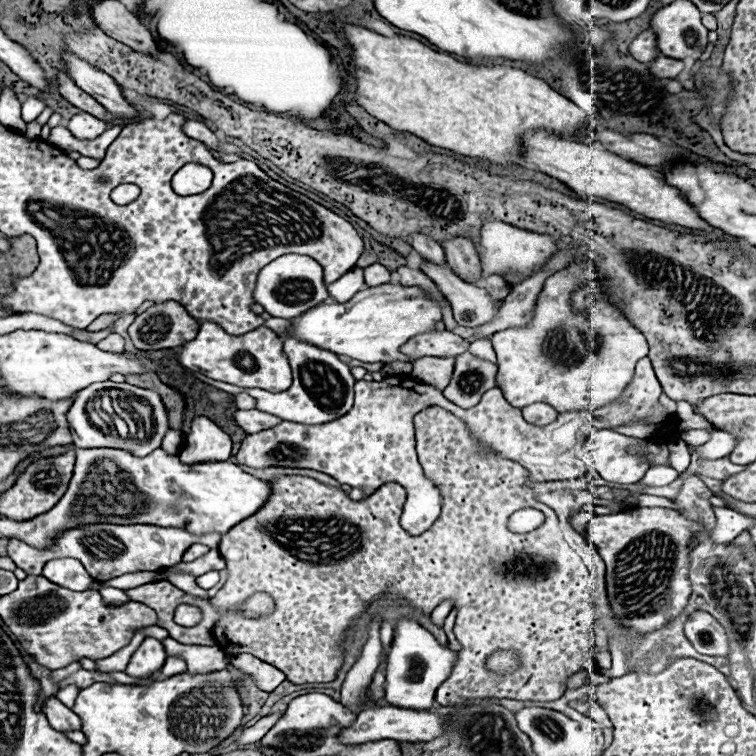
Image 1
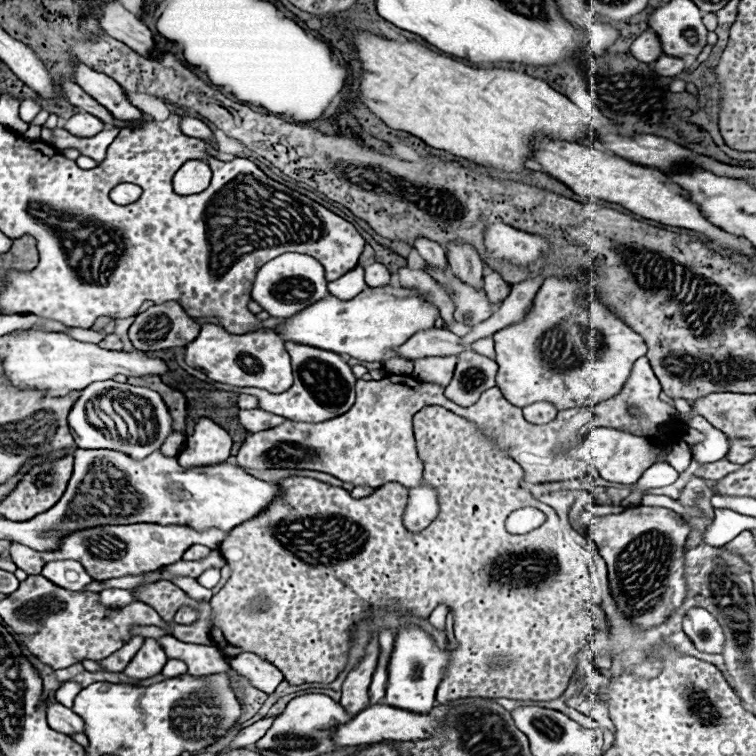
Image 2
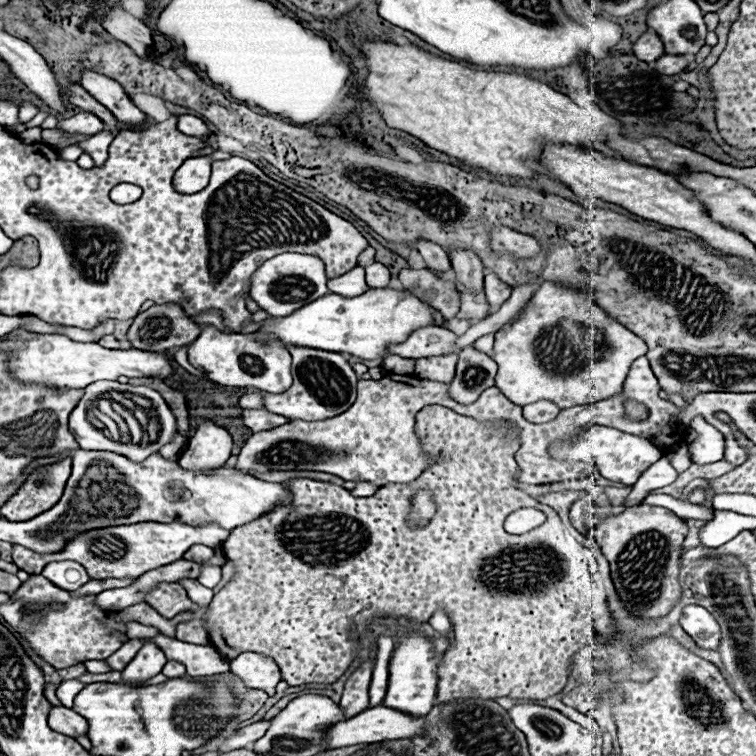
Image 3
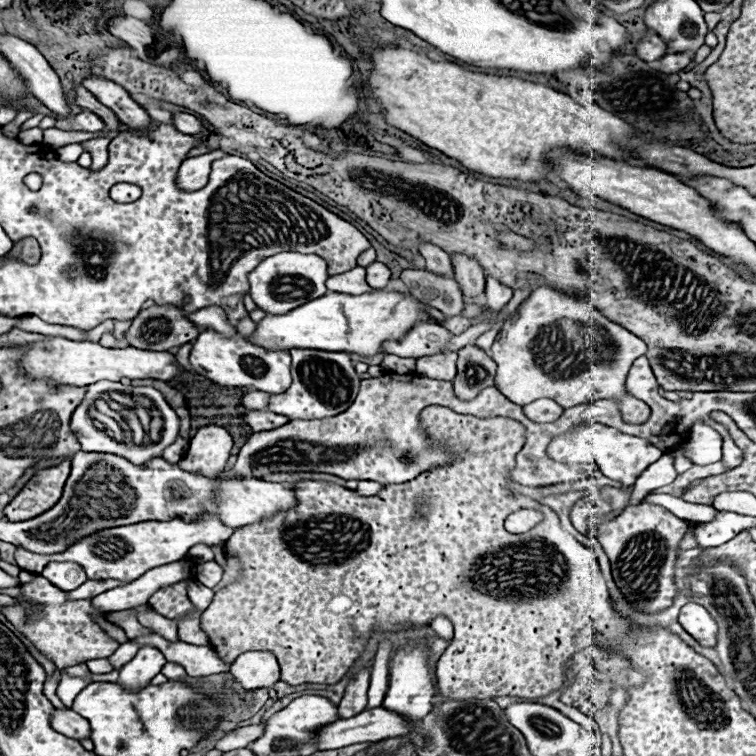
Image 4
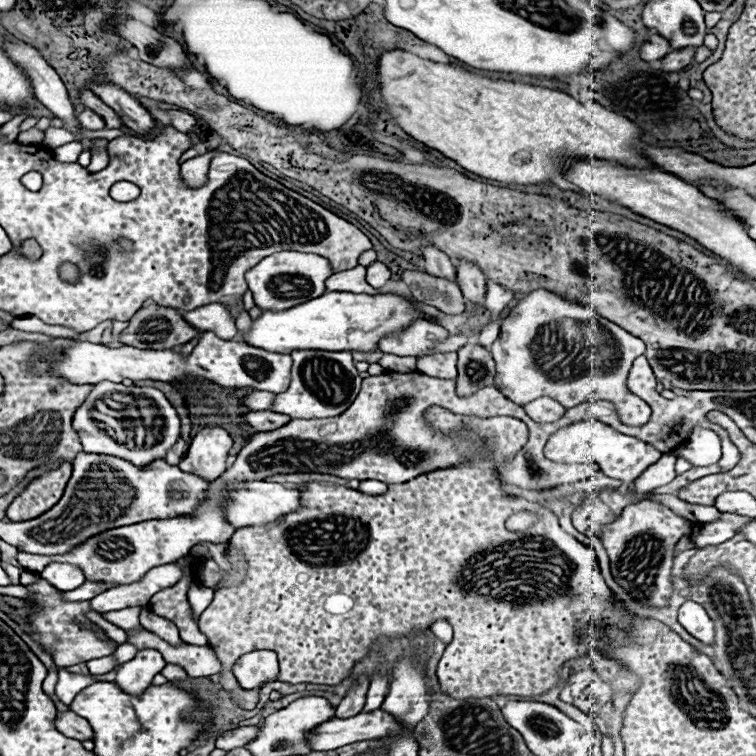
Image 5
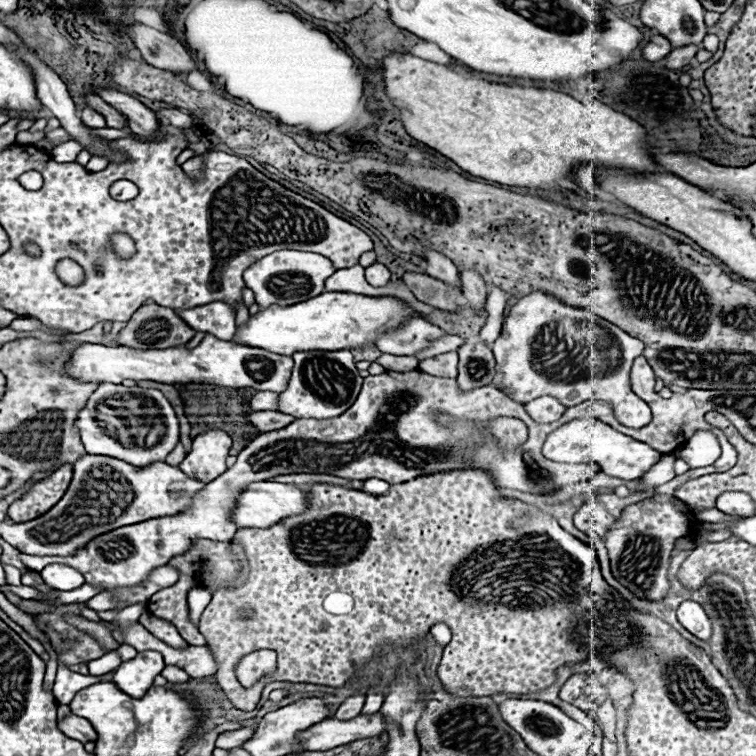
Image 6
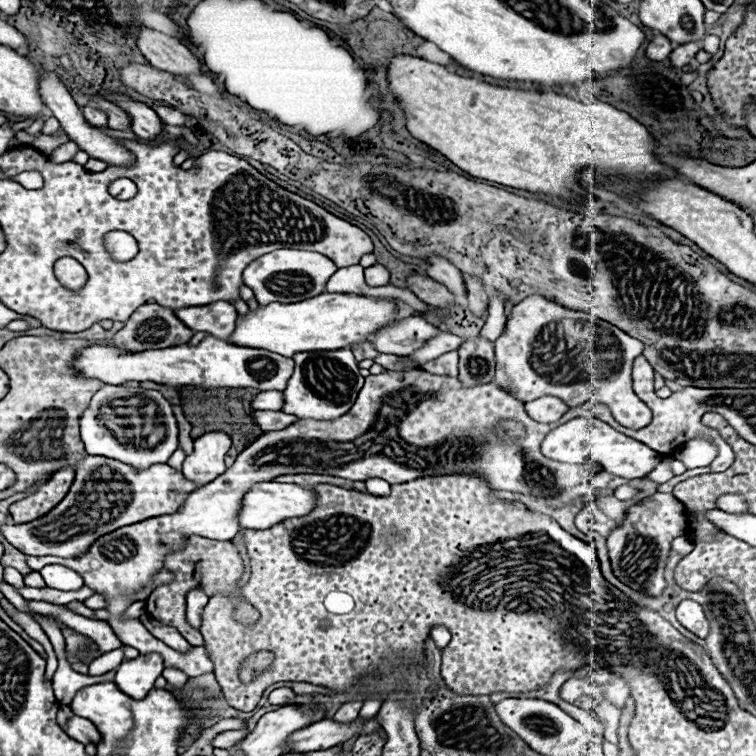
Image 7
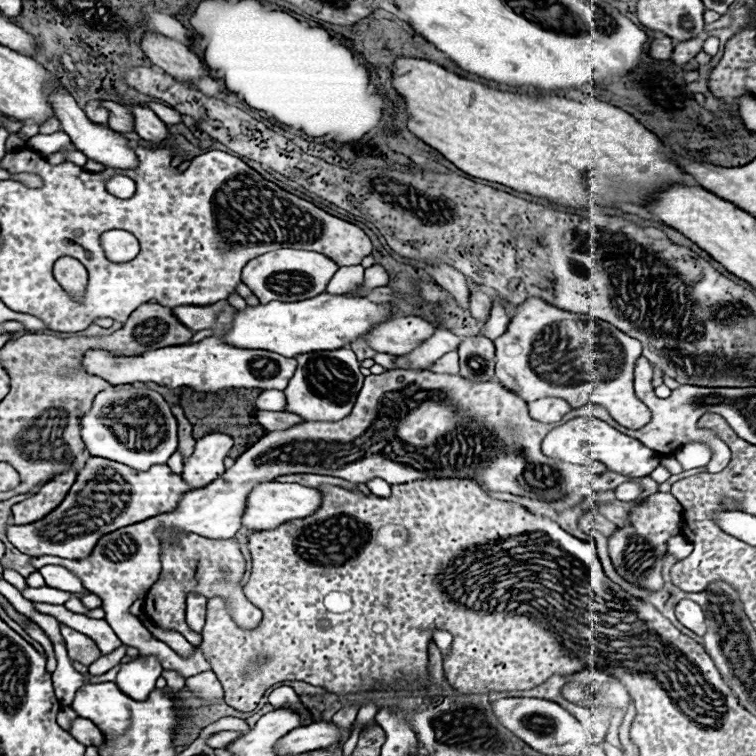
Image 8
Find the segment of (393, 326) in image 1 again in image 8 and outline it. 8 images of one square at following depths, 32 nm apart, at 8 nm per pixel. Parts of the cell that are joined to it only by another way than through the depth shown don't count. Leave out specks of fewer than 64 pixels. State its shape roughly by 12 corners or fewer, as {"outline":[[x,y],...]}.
{"outline":[[350,294],[246,306],[228,346],[286,358],[336,350],[390,320]]}

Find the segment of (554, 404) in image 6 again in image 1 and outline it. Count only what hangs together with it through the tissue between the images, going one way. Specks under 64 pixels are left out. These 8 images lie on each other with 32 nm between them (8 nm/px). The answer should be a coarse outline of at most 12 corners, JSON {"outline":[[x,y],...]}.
{"outline":[[546,402],[524,406],[526,422],[550,424],[558,416]]}

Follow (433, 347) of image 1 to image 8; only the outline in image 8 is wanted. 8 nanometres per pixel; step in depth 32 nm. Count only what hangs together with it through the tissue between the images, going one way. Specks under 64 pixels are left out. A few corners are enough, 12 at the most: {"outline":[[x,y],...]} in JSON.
{"outline":[[418,316],[376,324],[364,340],[376,352],[412,352],[430,332]]}

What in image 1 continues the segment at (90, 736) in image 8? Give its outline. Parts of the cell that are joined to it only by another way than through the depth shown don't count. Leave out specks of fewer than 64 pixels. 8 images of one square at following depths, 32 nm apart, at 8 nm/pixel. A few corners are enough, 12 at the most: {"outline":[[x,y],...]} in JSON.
{"outline":[[54,696],[42,708],[54,730],[82,730],[80,718]]}

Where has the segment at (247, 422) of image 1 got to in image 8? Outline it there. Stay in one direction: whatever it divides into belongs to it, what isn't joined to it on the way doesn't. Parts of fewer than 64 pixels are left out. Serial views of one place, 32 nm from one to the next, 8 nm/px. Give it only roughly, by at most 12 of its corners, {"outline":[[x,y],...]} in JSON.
{"outline":[[258,412],[266,430],[286,430],[302,422],[290,412]]}

